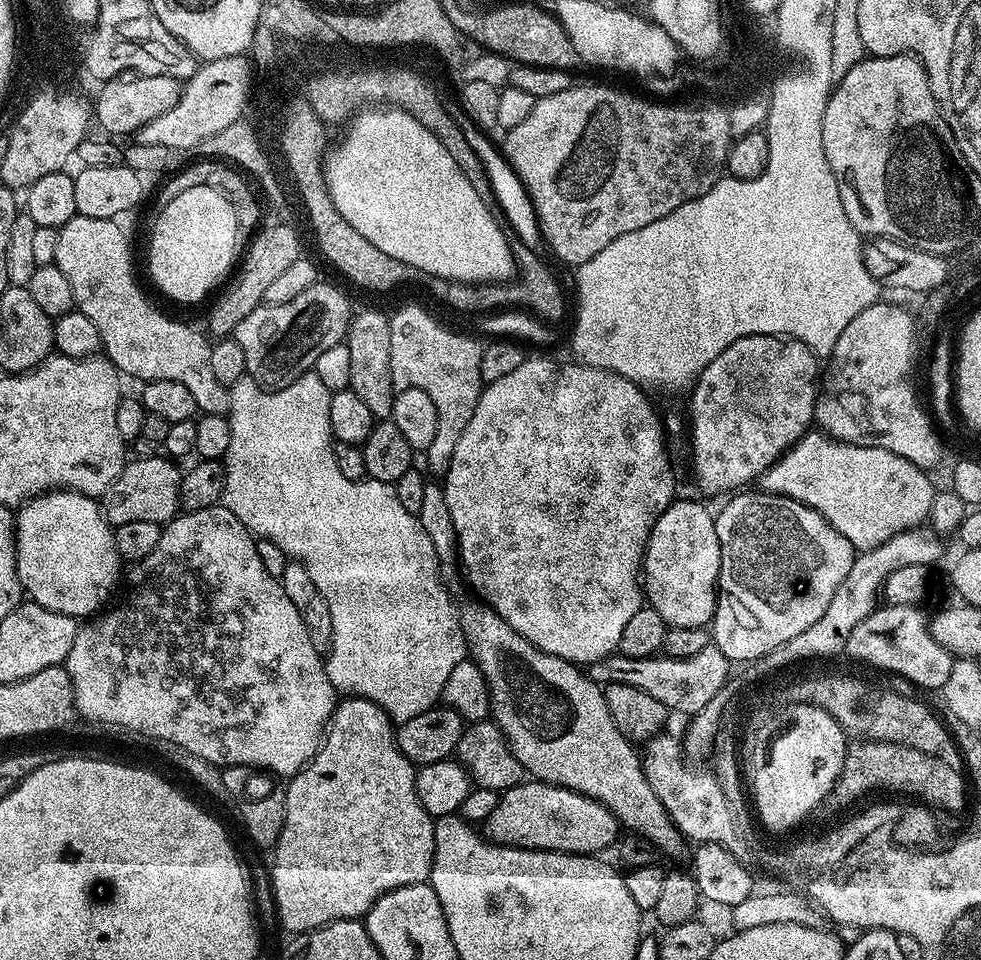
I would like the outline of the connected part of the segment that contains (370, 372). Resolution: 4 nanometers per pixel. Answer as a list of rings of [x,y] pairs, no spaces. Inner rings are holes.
[[[368,308],[365,312],[357,311],[348,325],[346,343],[350,350],[350,382],[348,388],[362,403],[369,408],[370,414],[377,421],[387,420],[392,414],[392,397],[394,389],[392,386],[392,375],[390,374],[390,316],[386,311],[379,312],[376,308]]]

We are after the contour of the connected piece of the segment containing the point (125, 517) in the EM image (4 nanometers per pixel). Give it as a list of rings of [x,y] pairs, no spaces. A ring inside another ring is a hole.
[[[167,455],[160,456],[144,456],[141,460],[129,459],[124,465],[122,474],[118,474],[118,478],[114,478],[114,482],[107,488],[102,497],[102,507],[104,517],[108,519],[108,523],[115,526],[125,524],[126,522],[154,522],[158,525],[165,525],[173,516],[177,515],[180,508],[180,477],[182,468],[179,468],[175,459],[169,458]]]

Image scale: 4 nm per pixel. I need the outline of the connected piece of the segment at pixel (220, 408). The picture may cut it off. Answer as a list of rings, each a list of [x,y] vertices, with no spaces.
[[[77,214],[59,229],[60,237],[54,262],[70,282],[75,311],[86,314],[86,318],[94,322],[100,335],[103,355],[107,356],[125,377],[137,376],[140,382],[182,382],[182,386],[186,386],[186,390],[194,394],[194,402],[201,413],[225,415],[228,407],[232,405],[228,397],[229,385],[218,382],[218,378],[214,378],[214,373],[210,370],[212,344],[209,337],[203,331],[195,332],[190,325],[183,324],[180,320],[163,316],[144,297],[144,292],[136,285],[136,276],[132,273],[132,248],[128,245],[128,236],[118,225],[116,220],[86,218]]]

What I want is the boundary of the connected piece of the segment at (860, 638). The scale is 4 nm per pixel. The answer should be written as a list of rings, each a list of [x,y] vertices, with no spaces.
[[[880,606],[865,620],[854,626],[854,634],[848,639],[847,655],[869,664],[872,668],[881,668],[884,672],[893,672],[920,688],[943,689],[946,678],[954,663],[951,652],[946,651],[938,642],[934,642],[929,621],[924,620],[919,607],[897,608]]]

